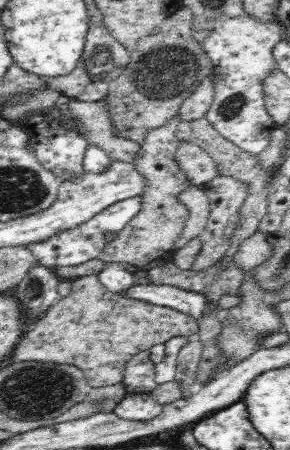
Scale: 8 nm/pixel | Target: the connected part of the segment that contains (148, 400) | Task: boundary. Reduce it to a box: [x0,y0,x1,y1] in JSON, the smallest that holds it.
[112,392,162,421]

